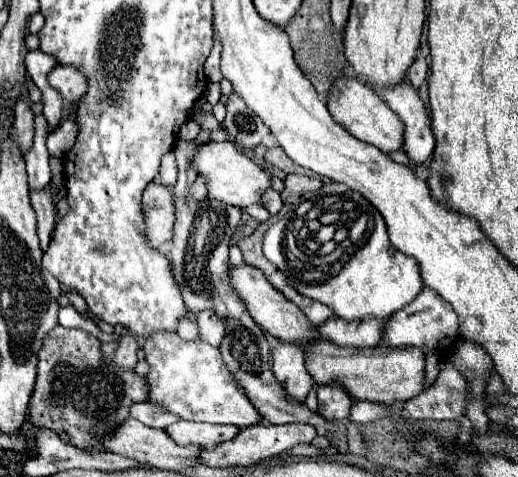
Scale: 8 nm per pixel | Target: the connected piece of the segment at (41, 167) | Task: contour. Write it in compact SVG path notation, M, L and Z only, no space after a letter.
M43 114L35 116L35 140L31 144L31 150L23 154L29 174L29 188L41 190L49 186L51 182L51 170L49 170L49 152L45 148L47 138L47 120Z

